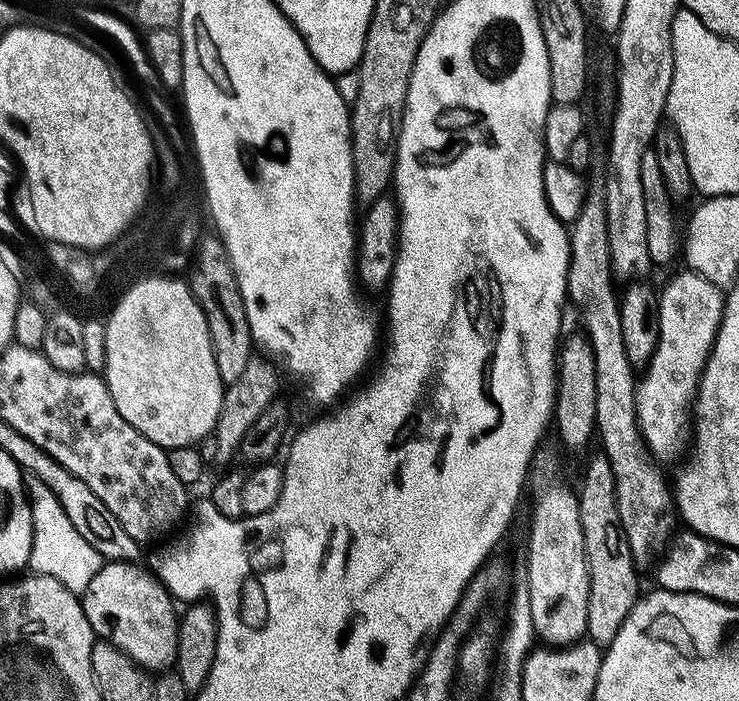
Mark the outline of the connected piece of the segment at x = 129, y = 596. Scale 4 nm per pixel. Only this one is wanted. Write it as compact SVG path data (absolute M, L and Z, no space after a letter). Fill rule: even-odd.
M126 561L104 562L98 574L90 578L90 586L86 586L82 601L85 616L99 639L122 650L122 654L131 658L139 668L157 674L163 668L171 669L176 663L180 622L174 597L147 567L142 567L139 563Z

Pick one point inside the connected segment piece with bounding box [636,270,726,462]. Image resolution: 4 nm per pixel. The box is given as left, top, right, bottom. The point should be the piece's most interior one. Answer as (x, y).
(691, 306)

